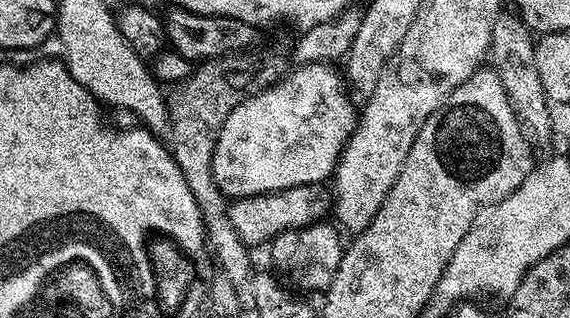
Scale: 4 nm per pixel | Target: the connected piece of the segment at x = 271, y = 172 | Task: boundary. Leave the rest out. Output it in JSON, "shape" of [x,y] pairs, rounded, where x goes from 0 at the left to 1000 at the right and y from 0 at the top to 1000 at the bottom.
{"shape":[[[579,198],[528,201],[512,226],[482,255],[477,274],[439,302],[395,371],[377,443],[377,481],[370,500],[370,557],[381,572],[391,613],[400,623],[463,616],[521,585],[560,585],[588,531],[588,506],[626,387],[626,340],[602,314],[595,292],[598,239],[586,226]]]}

